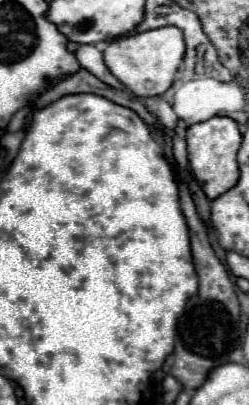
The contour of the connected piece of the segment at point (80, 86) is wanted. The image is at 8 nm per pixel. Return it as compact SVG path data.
M80 69L74 75L58 81L52 89L42 91L40 97L38 97L38 101L36 101L36 107L46 107L48 103L52 103L52 101L56 101L56 99L60 99L64 95L72 95L72 93L96 93L96 95L102 95L102 97L118 103L118 105L134 109L140 117L148 117L148 115L144 115L148 111L146 111L144 103L138 97L134 97L134 95L130 95L126 91L118 91L118 89L102 83L98 77L94 77L86 69Z

